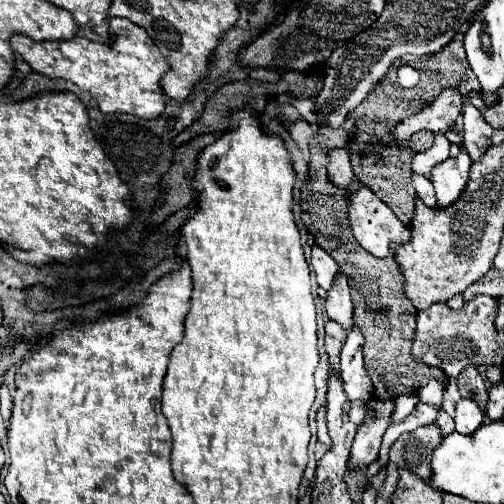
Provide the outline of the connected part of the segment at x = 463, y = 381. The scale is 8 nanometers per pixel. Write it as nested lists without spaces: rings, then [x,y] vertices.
[[[466,369],[462,371],[458,377],[456,377],[456,383],[458,383],[458,389],[460,389],[460,395],[462,399],[472,399],[476,401],[482,409],[486,409],[488,405],[488,391],[484,387],[484,379],[480,377],[478,369]]]

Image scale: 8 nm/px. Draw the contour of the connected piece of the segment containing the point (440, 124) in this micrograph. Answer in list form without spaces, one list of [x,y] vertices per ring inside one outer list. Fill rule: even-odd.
[[[442,89],[442,93],[432,101],[428,107],[424,107],[414,117],[404,119],[394,127],[394,135],[398,139],[408,141],[412,133],[428,129],[434,133],[443,133],[452,127],[461,113],[461,95],[459,89]]]

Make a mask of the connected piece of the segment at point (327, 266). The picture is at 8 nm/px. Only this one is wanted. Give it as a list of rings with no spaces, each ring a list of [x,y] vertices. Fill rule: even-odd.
[[[318,245],[312,247],[312,266],[314,268],[316,283],[322,289],[330,289],[334,283],[334,277],[338,275],[339,266],[331,255],[328,255],[324,249]]]

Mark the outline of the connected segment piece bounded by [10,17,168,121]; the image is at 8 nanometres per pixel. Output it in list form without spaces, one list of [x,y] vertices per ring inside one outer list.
[[[118,17],[110,19],[110,33],[112,33],[110,45],[94,43],[94,41],[84,39],[84,37],[74,37],[72,41],[42,41],[42,43],[36,43],[30,37],[24,37],[24,35],[12,37],[10,45],[12,45],[16,55],[20,55],[30,67],[34,67],[36,73],[50,77],[50,79],[72,81],[78,87],[82,87],[84,91],[88,91],[96,99],[98,109],[104,115],[128,113],[128,115],[136,115],[140,119],[154,121],[166,109],[166,95],[164,95],[160,81],[162,81],[164,73],[168,71],[168,63],[164,61],[164,55],[156,49],[154,41],[148,37],[148,33],[144,33],[144,29],[132,25],[128,19],[118,19]]]

